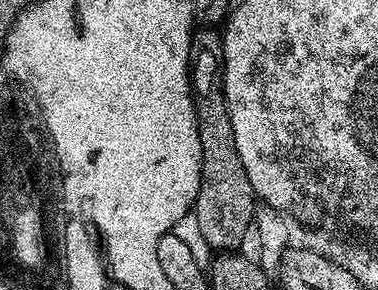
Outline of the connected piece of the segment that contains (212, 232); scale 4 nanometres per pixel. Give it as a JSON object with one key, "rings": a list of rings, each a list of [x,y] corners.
{"rings":[[[203,26],[190,36],[191,48],[196,49],[192,55],[190,69],[190,85],[194,96],[194,112],[196,125],[200,133],[200,149],[202,150],[202,168],[200,169],[200,189],[192,208],[192,214],[200,225],[200,233],[204,241],[208,241],[211,252],[234,253],[251,234],[255,226],[256,196],[252,189],[252,181],[248,181],[248,173],[244,169],[244,161],[240,161],[240,153],[236,153],[236,137],[232,133],[232,117],[228,113],[228,101],[224,93],[224,65],[222,64],[222,31],[213,26]]]}

